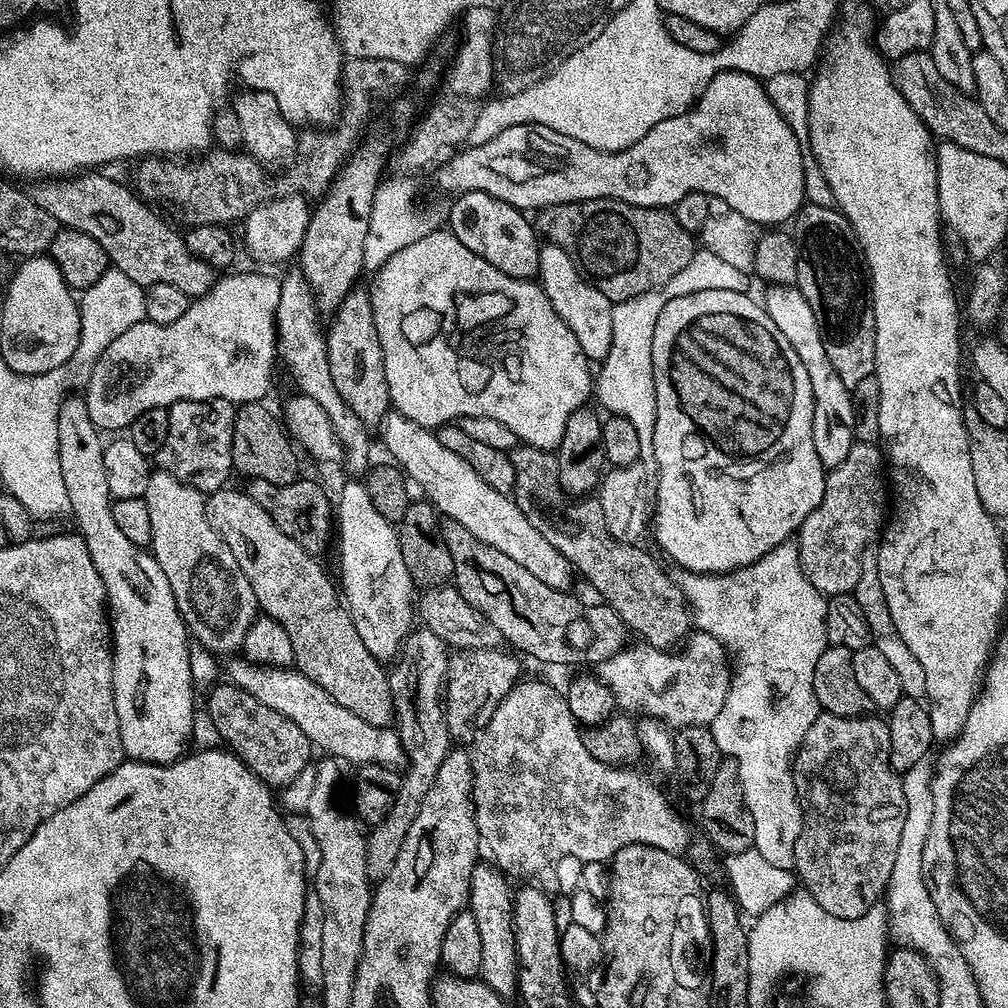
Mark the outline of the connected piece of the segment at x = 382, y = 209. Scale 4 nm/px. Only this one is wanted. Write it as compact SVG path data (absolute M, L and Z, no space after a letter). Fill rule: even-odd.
M390 176L381 181L371 206L370 226L363 251L365 271L374 274L386 264L386 259L390 258L391 254L396 254L398 250L410 246L439 227L438 218L432 211L426 211L424 216L418 212L417 196L418 188L415 182L406 176Z

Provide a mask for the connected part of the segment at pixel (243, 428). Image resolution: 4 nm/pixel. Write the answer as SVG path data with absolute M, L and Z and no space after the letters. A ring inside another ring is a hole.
M252 401L237 407L232 443L233 469L239 475L241 472L244 478L265 479L278 484L294 483L301 475L300 460L296 457L297 449L281 417L277 413L275 416L266 405L261 401Z

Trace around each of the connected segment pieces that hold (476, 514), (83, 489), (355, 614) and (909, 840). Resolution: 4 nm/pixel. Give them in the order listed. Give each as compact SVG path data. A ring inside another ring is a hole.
M389 411L382 421L384 428L384 448L389 452L401 472L413 485L421 488L428 503L436 507L441 517L458 522L474 534L486 546L494 546L494 550L502 550L518 566L530 570L534 578L546 582L546 586L561 590L571 589L573 569L566 558L538 534L534 526L530 526L530 518L518 510L515 499L509 493L494 490L486 486L474 470L470 470L467 462L462 462L458 454L446 450L442 442L438 442L435 431L431 428L418 426L401 412ZM416 483L416 484L415 484Z
M69 394L64 397L62 406L58 410L58 462L62 466L62 478L66 482L66 494L70 494L70 506L72 507L71 519L76 520L78 534L86 542L86 548L90 550L90 556L94 558L94 566L98 566L98 574L102 578L102 582L106 586L108 594L108 605L110 607L110 623L112 625L112 685L114 686L114 710L118 710L118 726L122 734L122 746L124 747L125 757L129 760L141 760L147 764L173 764L175 760L179 760L181 756L189 751L188 739L192 736L192 723L196 720L196 692L194 687L190 654L188 653L188 644L190 641L190 633L188 627L184 625L182 614L176 605L174 598L174 590L170 590L170 582L166 582L166 574L162 574L162 566L158 566L156 557L151 551L134 546L134 542L130 542L130 538L126 538L122 534L122 529L114 522L114 514L112 513L113 496L107 485L107 474L105 463L103 462L103 454L105 450L105 441L100 441L102 437L101 429L90 418L90 410L86 406L83 395Z
M352 478L349 484L344 484L340 488L340 497L334 500L334 524L338 529L340 527L340 580L338 576L338 584L342 589L343 599L346 601L348 613L352 616L354 622L354 630L358 630L358 638L362 638L362 643L366 646L366 650L370 650L370 654L374 654L376 659L381 662L395 661L400 655L400 648L404 645L404 640L408 637L409 632L413 631L414 623L414 594L412 598L412 588L414 589L414 581L410 578L410 570L406 570L406 562L402 562L402 546L400 545L400 533L397 525L393 521L382 518L382 514L378 514L378 510L374 510L374 502L368 493L367 483Z
M926 758L902 773L902 794L906 798L906 822L902 822L902 838L898 841L898 855L894 858L894 870L890 870L890 882L886 889L886 911L889 937L901 948L918 950L918 954L922 954L934 970L938 978L938 986L941 988L942 976L937 974L940 970L946 970L946 966L940 958L940 952L936 950L936 942L940 942L940 938L944 938L948 931L942 918L938 918L938 910L934 910L934 902L930 899L930 890L926 890L926 882L922 874L922 850L926 846L926 834L930 834L930 821L934 819L933 771L933 761Z

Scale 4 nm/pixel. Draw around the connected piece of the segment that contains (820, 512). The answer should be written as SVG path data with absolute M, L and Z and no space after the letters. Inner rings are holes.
M853 442L850 454L838 462L825 475L826 490L822 494L822 502L802 522L798 533L798 547L800 550L800 565L814 590L818 590L825 598L846 596L855 593L860 577L860 559L862 550L866 550L881 535L886 524L884 503L888 500L886 484L886 460L881 449L876 444L862 444Z

